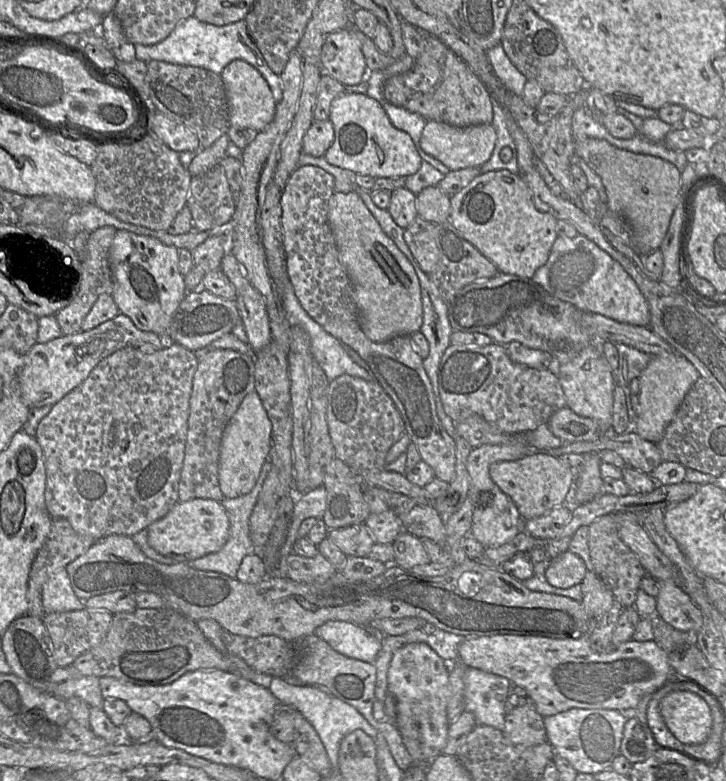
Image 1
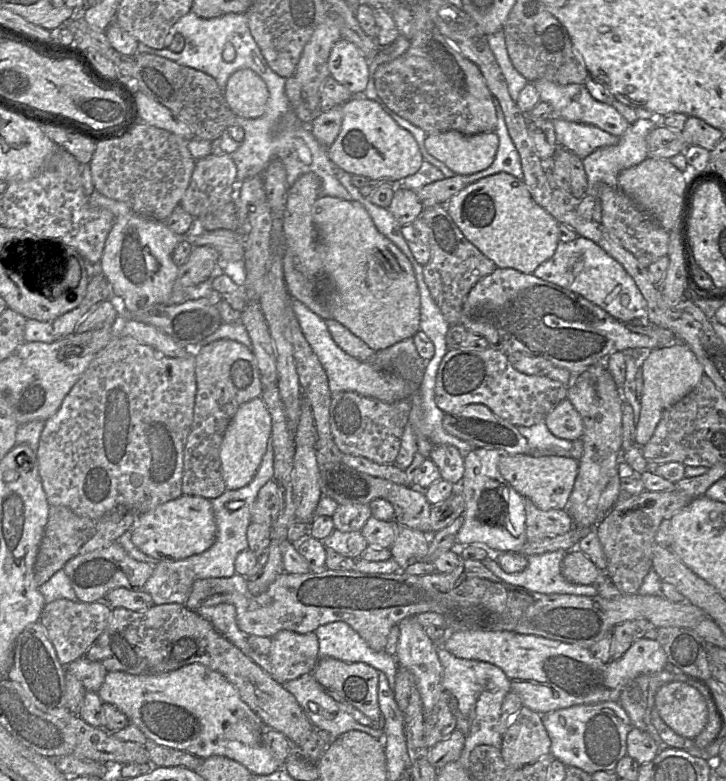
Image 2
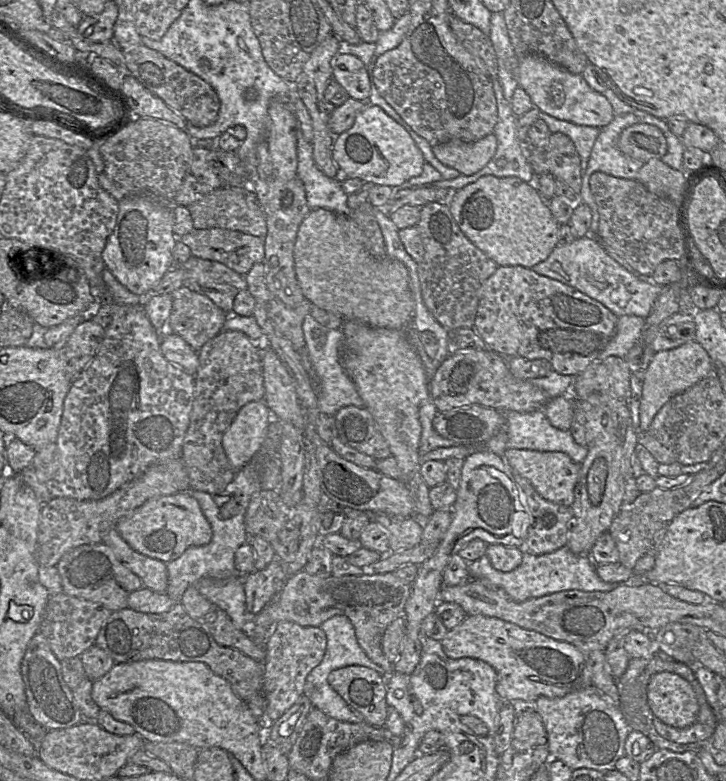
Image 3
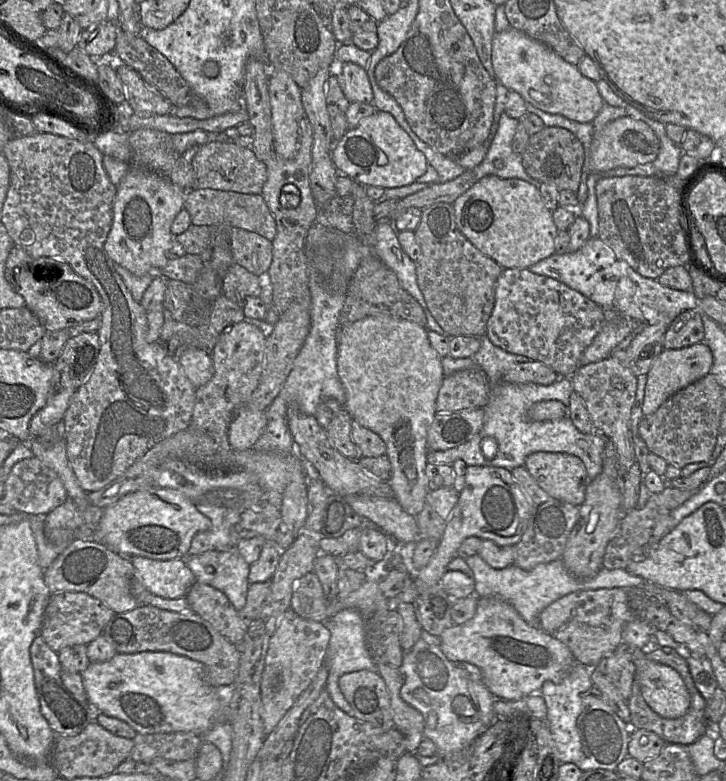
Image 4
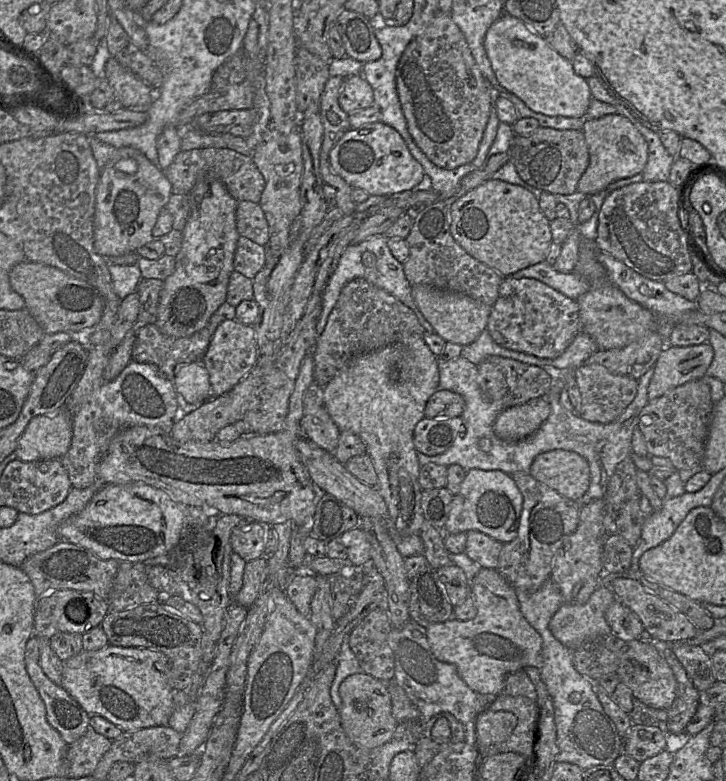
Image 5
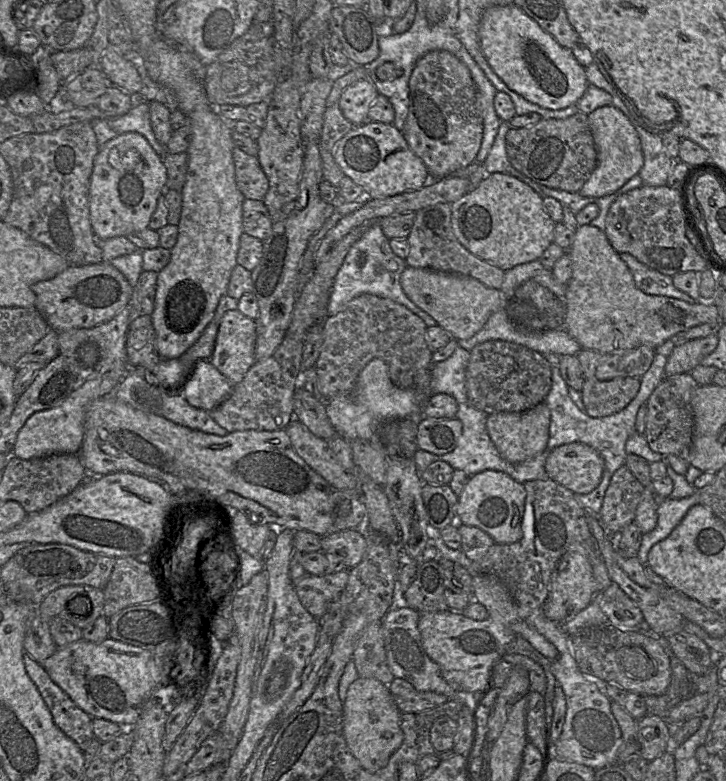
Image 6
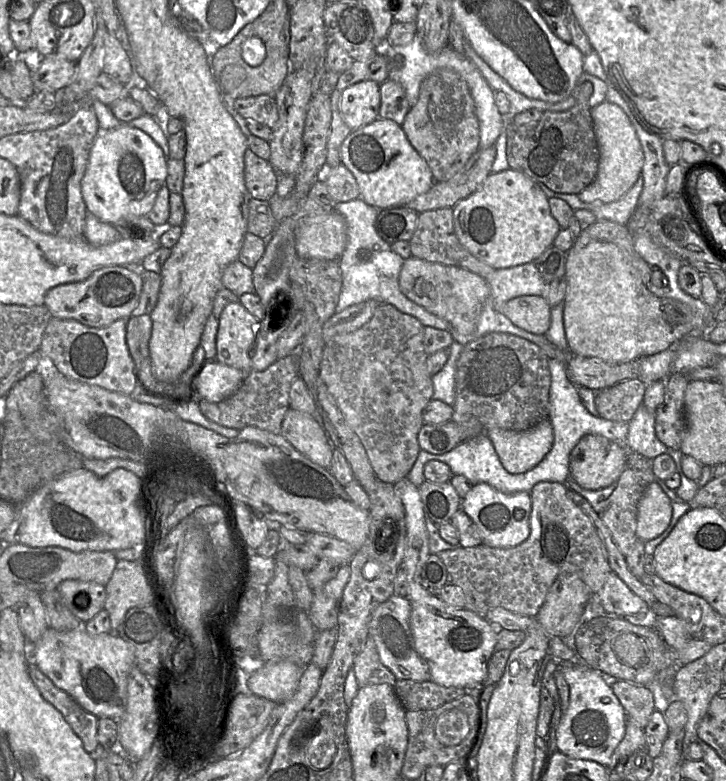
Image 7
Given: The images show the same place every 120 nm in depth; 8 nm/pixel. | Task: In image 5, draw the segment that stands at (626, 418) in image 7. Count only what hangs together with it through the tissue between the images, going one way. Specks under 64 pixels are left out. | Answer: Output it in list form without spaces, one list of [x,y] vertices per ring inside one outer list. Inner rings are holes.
[[[582,364],[574,370],[582,405],[580,416],[590,422],[611,423],[615,421],[634,400],[638,380],[627,374],[615,374],[599,364]]]

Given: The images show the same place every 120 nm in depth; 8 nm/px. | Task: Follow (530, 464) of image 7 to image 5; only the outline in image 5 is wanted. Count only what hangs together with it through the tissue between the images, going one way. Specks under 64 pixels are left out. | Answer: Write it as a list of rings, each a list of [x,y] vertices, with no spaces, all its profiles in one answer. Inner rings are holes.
[[[546,397],[502,410],[495,419],[494,432],[502,440],[517,441],[533,434],[549,417],[551,405]]]

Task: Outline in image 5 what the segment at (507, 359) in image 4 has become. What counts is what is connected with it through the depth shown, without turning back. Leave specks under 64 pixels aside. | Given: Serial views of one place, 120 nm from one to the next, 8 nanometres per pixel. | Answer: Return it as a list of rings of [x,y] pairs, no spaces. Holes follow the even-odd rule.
[[[487,329],[473,343],[464,346],[461,355],[477,366],[489,356],[511,358],[526,364],[542,367],[551,375],[552,379],[561,379],[561,370],[552,366],[551,361],[545,361],[543,358],[501,347],[493,340]]]

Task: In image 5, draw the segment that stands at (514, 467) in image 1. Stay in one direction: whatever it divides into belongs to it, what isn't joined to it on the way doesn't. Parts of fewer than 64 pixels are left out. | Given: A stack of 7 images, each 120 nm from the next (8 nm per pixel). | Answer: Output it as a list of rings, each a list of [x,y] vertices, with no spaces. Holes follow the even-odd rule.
[[[555,449],[539,454],[529,474],[559,494],[579,501],[590,485],[588,461],[576,452]]]

